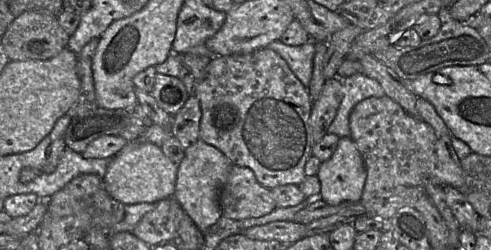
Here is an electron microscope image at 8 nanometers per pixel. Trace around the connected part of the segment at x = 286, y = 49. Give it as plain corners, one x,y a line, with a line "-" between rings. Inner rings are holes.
277,40
267,47
278,53
286,61
290,70
304,87
309,86
315,54
315,42
313,40
299,46
289,46

